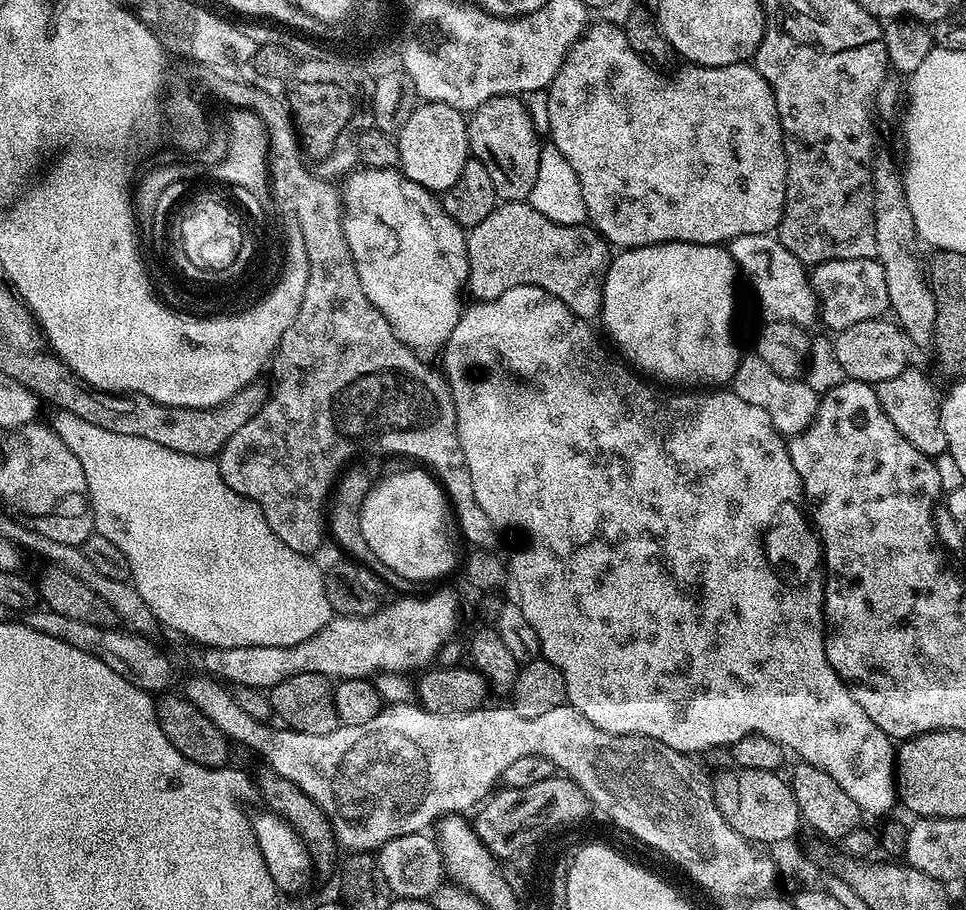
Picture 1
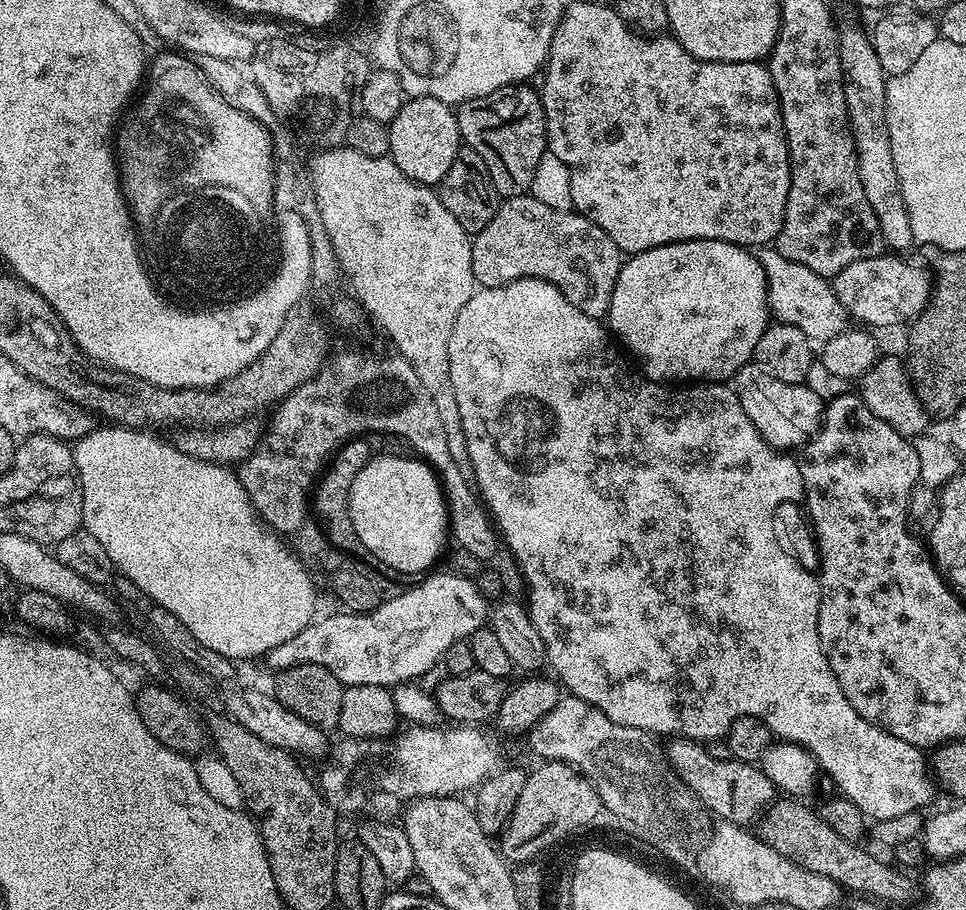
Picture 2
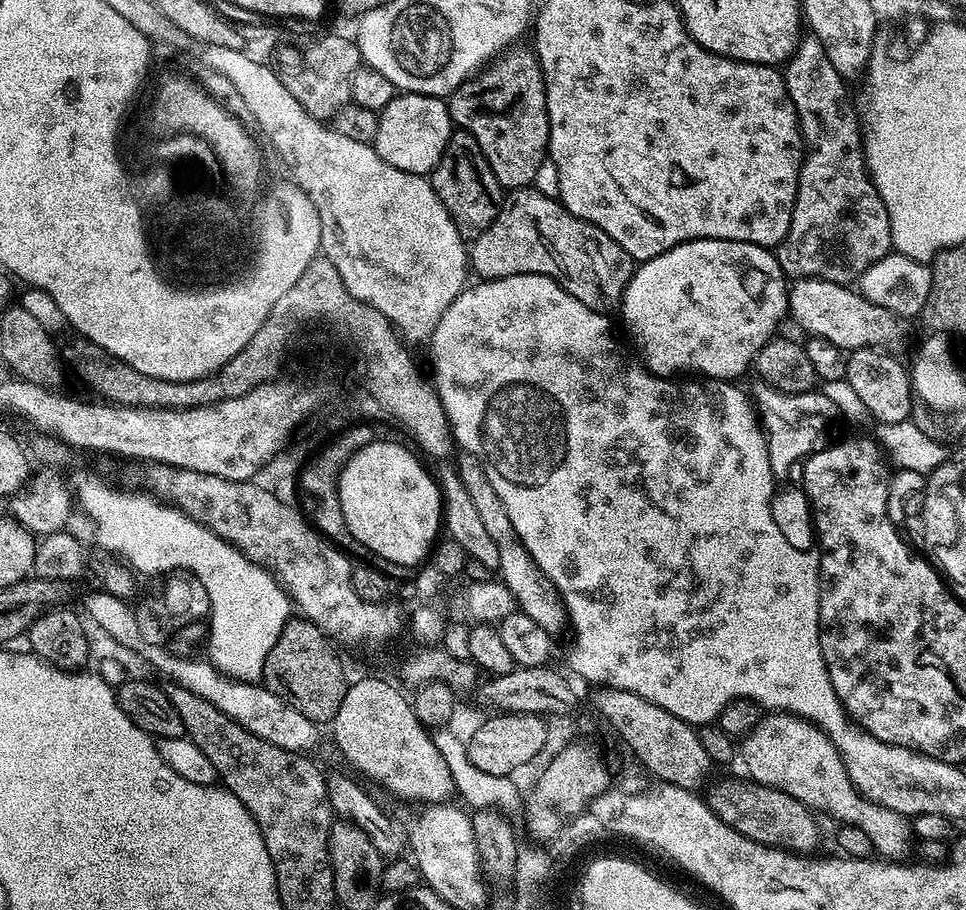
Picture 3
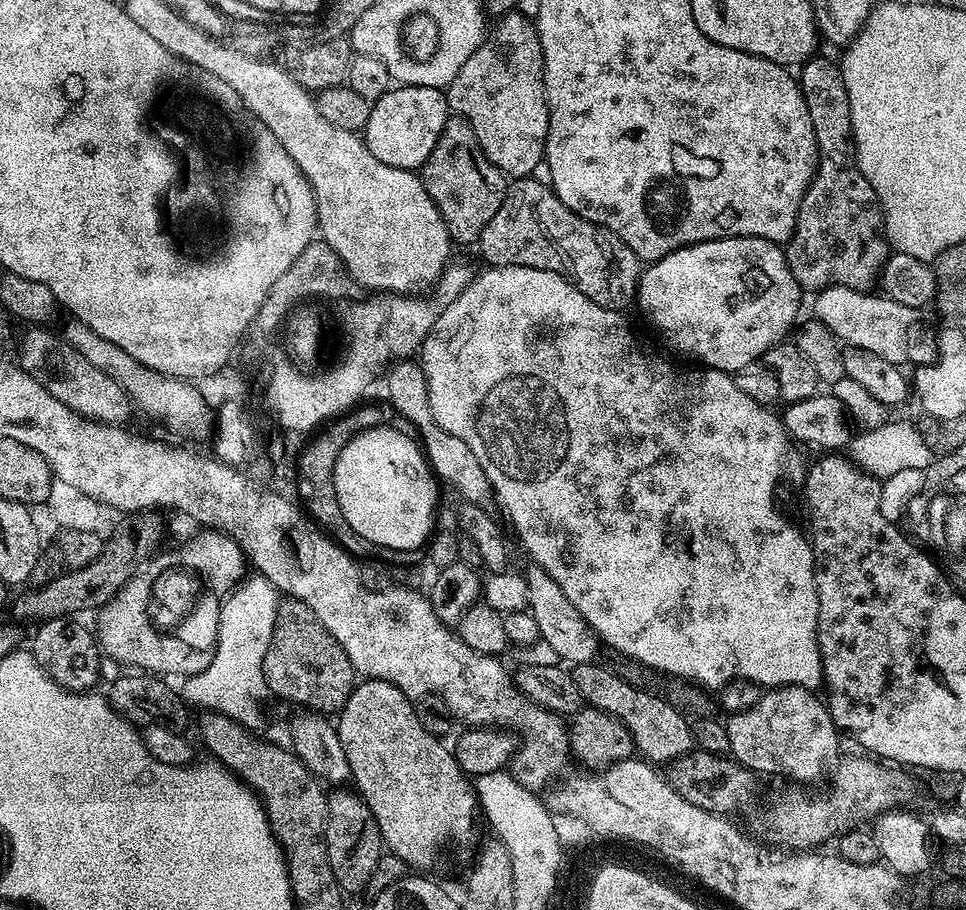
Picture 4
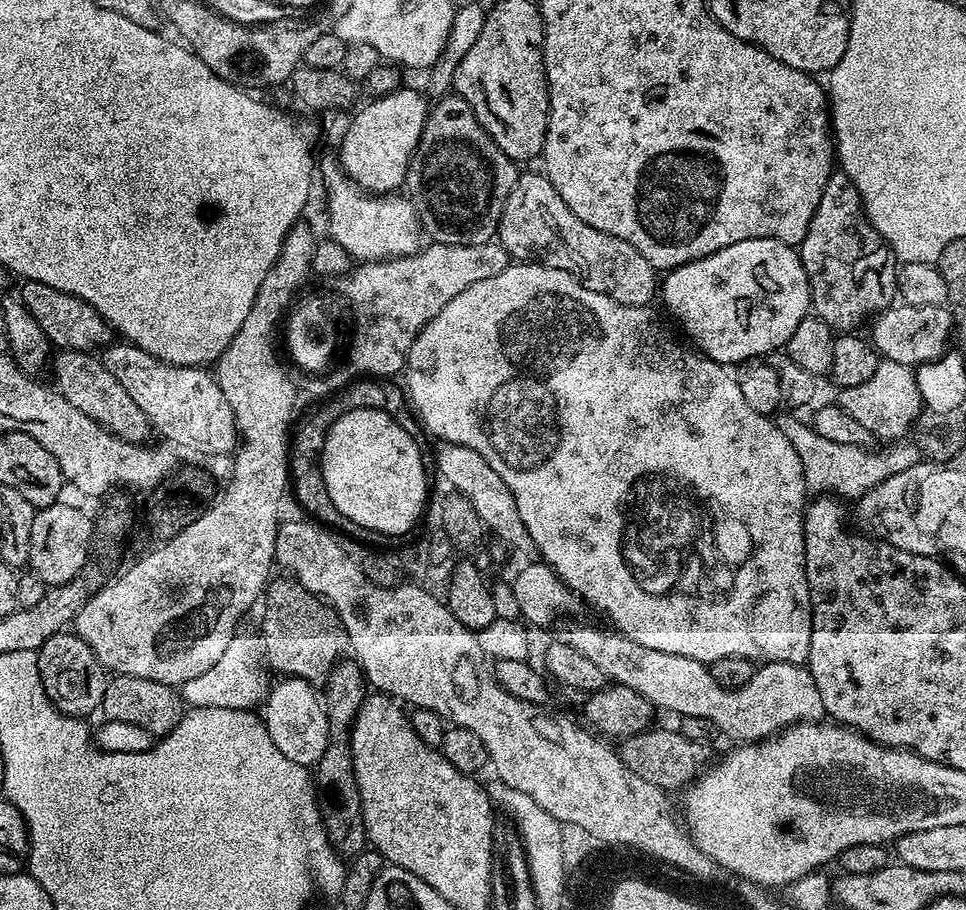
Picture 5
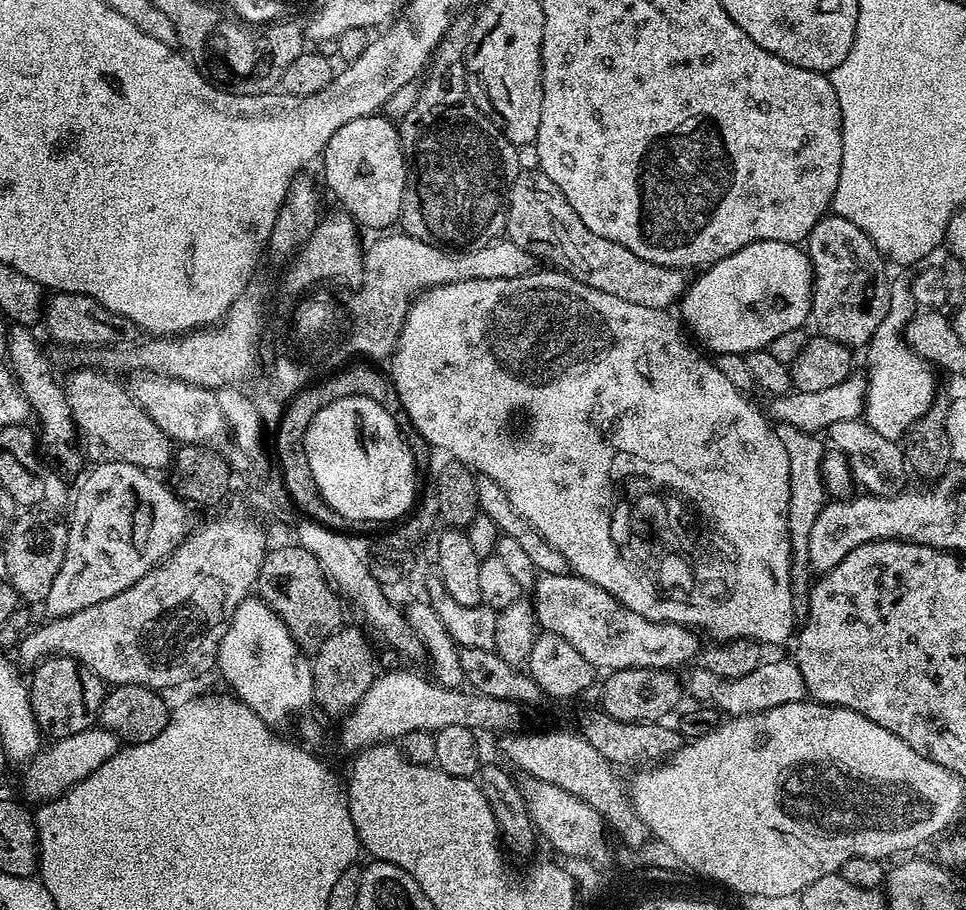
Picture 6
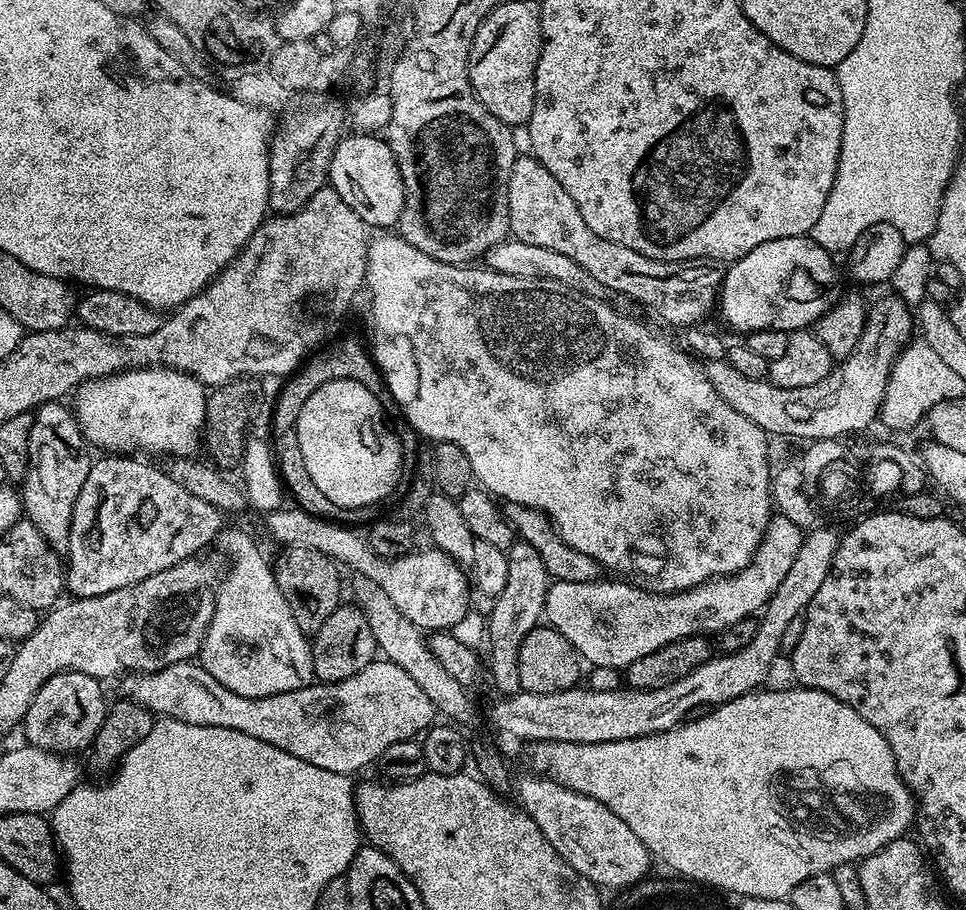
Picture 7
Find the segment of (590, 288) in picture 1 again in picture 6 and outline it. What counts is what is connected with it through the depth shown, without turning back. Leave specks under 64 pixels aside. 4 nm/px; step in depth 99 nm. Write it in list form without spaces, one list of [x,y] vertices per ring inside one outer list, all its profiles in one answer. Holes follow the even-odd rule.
[[[539,170],[521,171],[512,183],[512,189],[508,192],[506,236],[522,246],[522,250],[541,261],[549,260],[552,263],[549,265],[568,273],[578,282],[638,306],[671,309],[690,283],[689,273],[685,269],[646,262],[646,258],[638,258],[638,254],[626,250],[626,246],[594,234],[594,230],[590,230],[590,226],[586,226],[586,222],[574,214],[574,206],[566,202],[566,194],[562,194],[562,190],[550,182],[548,175]]]

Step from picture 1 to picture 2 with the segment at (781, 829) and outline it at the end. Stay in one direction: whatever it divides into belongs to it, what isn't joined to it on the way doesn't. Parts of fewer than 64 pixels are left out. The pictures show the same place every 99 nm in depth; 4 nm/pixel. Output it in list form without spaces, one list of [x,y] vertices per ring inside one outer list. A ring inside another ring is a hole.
[[[672,738],[667,741],[666,751],[672,761],[672,769],[680,775],[680,781],[709,813],[721,821],[735,826],[752,826],[748,824],[755,820],[757,823],[777,799],[778,789],[756,764],[747,764],[735,758],[710,758],[707,747],[699,740]]]

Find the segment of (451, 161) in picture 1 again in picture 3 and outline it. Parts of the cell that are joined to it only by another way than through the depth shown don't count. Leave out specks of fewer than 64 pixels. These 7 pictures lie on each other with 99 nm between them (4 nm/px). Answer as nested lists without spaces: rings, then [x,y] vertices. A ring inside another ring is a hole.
[[[406,92],[397,94],[378,115],[380,121],[374,141],[378,155],[390,162],[390,166],[398,166],[398,170],[406,170],[419,176],[428,176],[432,173],[438,166],[454,131],[447,103],[438,96]]]

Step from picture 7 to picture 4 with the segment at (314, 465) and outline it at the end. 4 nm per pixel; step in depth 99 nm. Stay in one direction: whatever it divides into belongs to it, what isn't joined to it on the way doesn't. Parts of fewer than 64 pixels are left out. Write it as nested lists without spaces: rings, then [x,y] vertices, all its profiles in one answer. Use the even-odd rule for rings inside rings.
[[[399,427],[368,428],[350,438],[342,454],[338,454],[332,481],[338,494],[338,506],[342,506],[346,522],[350,522],[352,529],[362,534],[366,542],[375,544],[378,548],[405,552],[415,548],[423,549],[426,541],[433,535],[432,515],[436,512],[438,481],[428,466],[421,445],[412,436],[402,434]]]

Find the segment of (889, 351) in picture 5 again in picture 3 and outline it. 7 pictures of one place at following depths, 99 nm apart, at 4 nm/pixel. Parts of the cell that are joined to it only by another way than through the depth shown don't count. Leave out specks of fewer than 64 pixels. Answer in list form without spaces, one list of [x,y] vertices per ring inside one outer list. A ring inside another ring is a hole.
[[[800,278],[789,287],[788,310],[790,320],[793,320],[804,332],[809,332],[809,337],[825,340],[841,350],[855,350],[857,348],[870,348],[883,345],[883,340],[892,332],[894,317],[891,312],[880,306],[874,306],[872,302],[861,296],[859,291],[852,292],[843,283],[823,278]]]

